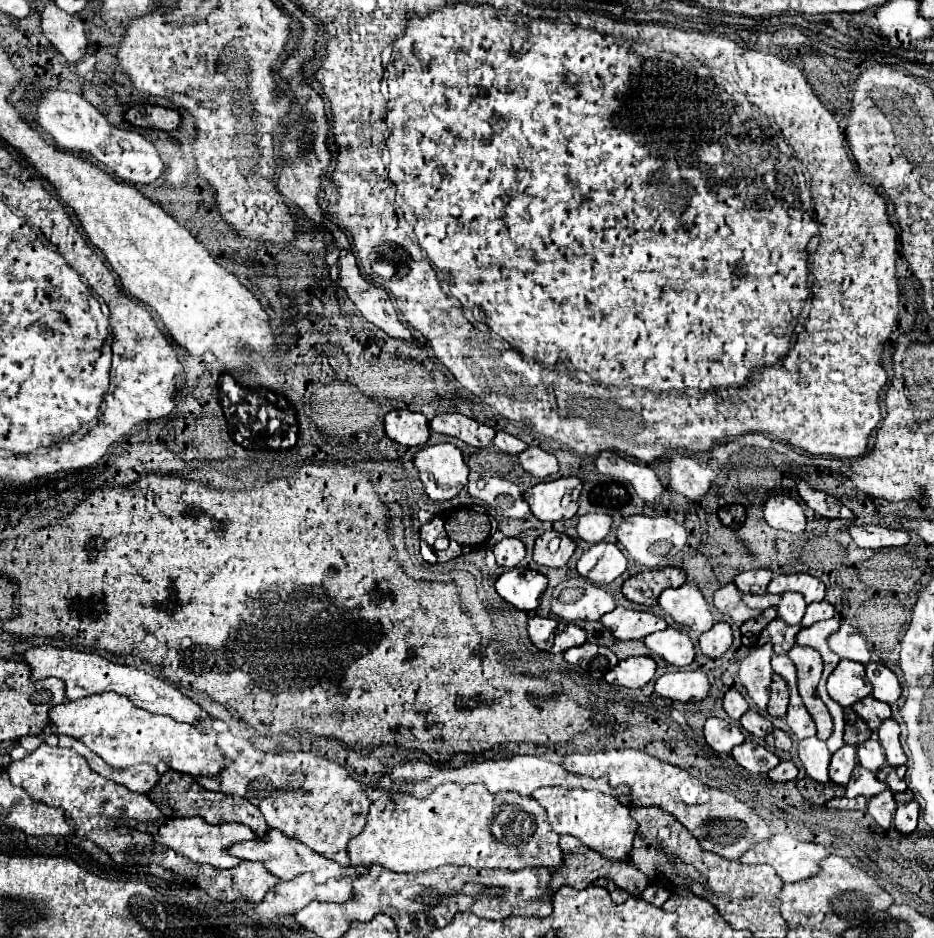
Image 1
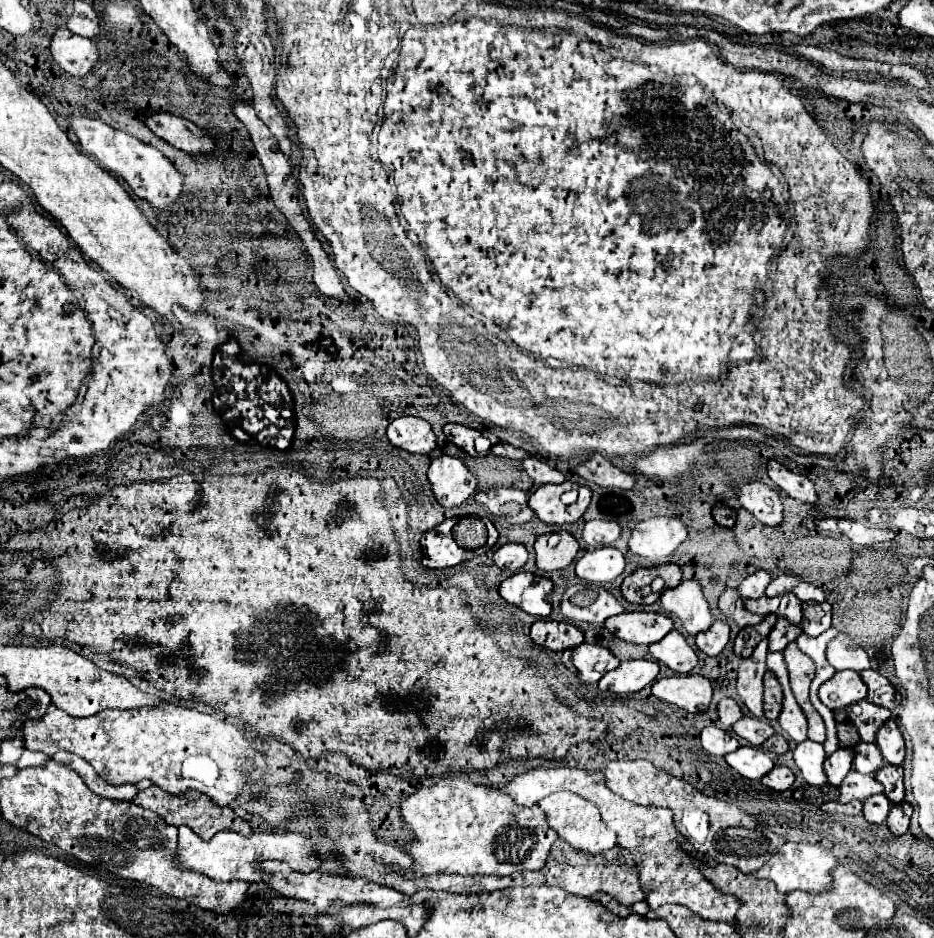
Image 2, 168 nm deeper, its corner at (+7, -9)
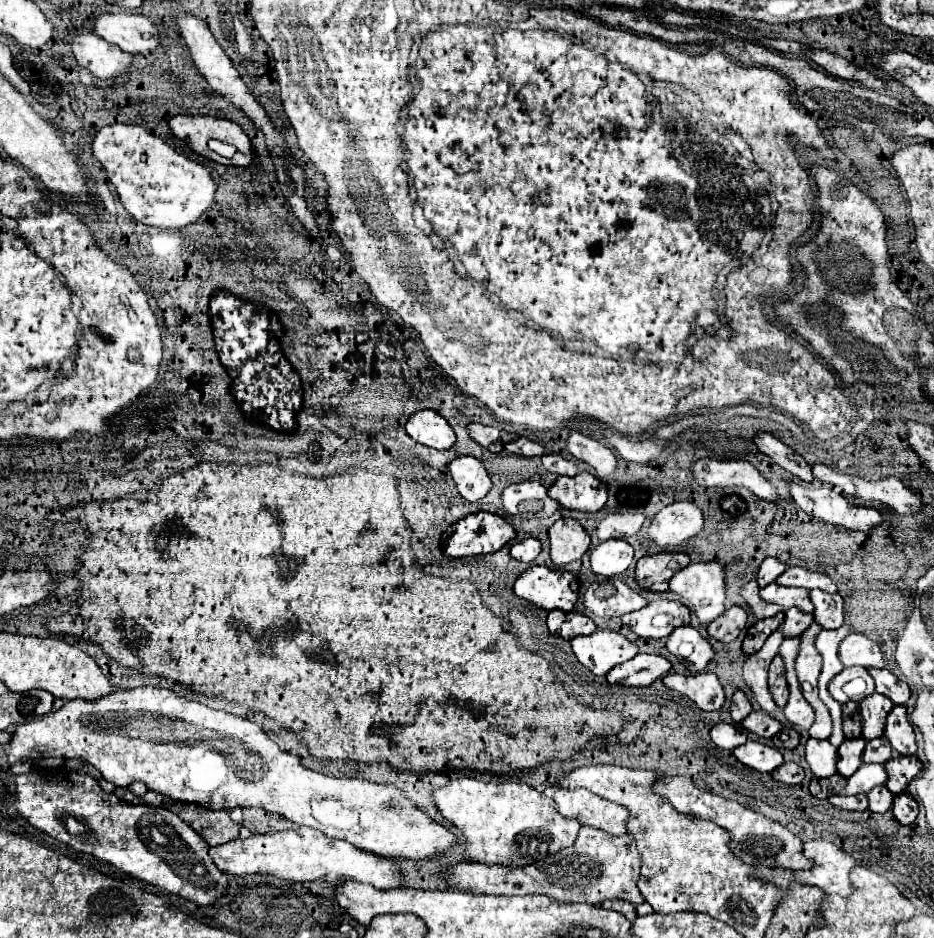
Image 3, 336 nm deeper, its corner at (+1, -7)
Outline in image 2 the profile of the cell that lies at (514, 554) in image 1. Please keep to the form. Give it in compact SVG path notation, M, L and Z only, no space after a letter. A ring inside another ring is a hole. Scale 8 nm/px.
M505 543L503 547L495 549L493 553L493 563L501 569L501 571L519 571L527 561L527 549L519 543Z

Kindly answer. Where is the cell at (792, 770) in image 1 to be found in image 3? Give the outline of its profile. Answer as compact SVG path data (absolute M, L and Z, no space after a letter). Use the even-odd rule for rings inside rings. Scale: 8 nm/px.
M783 763L773 771L773 779L787 785L797 785L803 781L803 777L805 777L805 771L797 763Z

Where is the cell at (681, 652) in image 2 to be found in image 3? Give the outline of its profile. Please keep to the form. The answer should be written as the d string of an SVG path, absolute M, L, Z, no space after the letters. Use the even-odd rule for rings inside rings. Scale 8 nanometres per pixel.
M687 625L687 627L679 627L675 629L665 643L667 651L673 653L685 667L693 667L697 673L701 673L707 663L713 659L713 647L707 639L701 637L701 633Z

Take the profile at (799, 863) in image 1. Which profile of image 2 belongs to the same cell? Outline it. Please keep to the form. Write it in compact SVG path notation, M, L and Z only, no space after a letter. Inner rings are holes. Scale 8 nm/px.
M785 843L777 853L771 855L771 859L753 873L753 877L759 879L771 879L781 893L789 893L793 889L803 889L803 891L825 891L831 883L829 871L837 865L837 859L833 857L831 851L817 847L817 845L807 845L807 843Z

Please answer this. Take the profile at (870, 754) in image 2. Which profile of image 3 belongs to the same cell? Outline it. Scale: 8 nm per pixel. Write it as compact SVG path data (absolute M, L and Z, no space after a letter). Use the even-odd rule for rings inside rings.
M877 737L873 741L867 741L867 747L863 751L863 761L865 763L885 763L891 757L895 757L895 749L889 745L887 737Z

